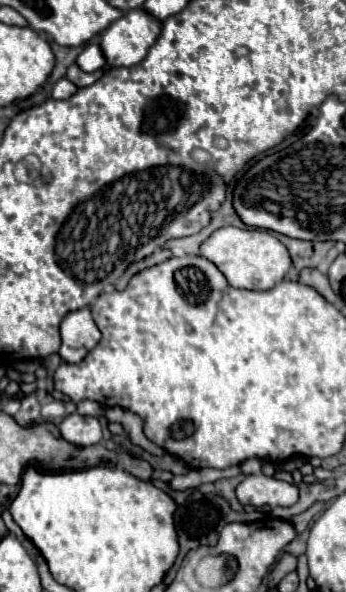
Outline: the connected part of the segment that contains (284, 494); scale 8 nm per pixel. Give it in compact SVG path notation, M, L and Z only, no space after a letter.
M264 474L258 476L246 476L236 486L236 498L240 504L252 504L252 506L292 506L298 502L298 486L276 480Z

